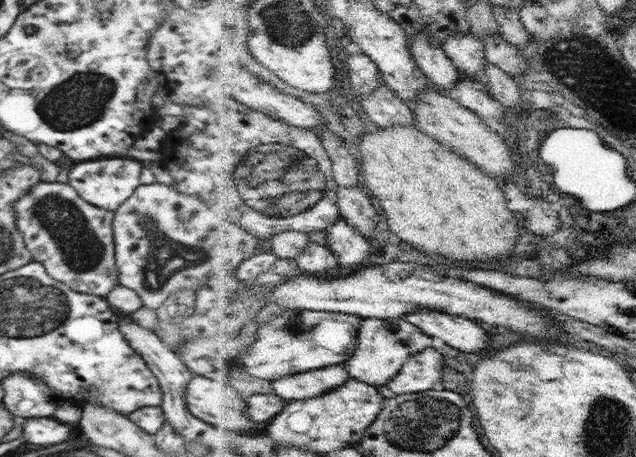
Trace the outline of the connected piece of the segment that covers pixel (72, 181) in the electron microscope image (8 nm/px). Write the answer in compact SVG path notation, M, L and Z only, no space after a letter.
M118 157L118 159L100 159L100 161L84 161L71 169L68 175L68 184L78 192L81 198L96 207L114 212L124 200L134 193L140 182L141 172L145 166L142 162L130 157Z

